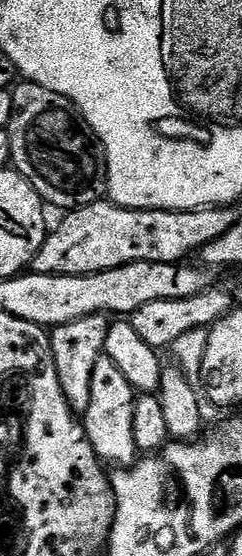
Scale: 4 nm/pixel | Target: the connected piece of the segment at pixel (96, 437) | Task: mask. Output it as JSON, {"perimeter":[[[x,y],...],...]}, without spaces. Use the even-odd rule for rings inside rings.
{"perimeter":[[[103,355],[95,362],[95,374],[91,374],[91,406],[83,413],[83,436],[91,442],[95,454],[106,465],[129,466],[138,459],[133,433],[133,405],[135,390],[123,378],[123,370]]]}

